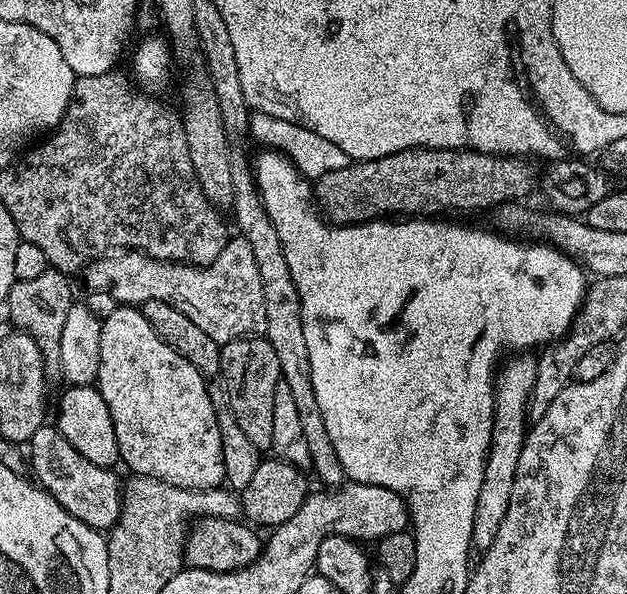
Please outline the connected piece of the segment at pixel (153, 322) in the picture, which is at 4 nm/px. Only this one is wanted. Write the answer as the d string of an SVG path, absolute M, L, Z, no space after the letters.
M149 300L141 304L140 310L144 314L144 318L148 318L148 326L152 326L152 330L156 330L156 334L160 334L160 338L164 342L168 342L168 346L172 346L172 350L176 350L176 354L188 358L188 362L192 362L192 366L196 366L196 370L200 370L200 374L209 382L206 389L212 398L212 406L216 410L216 418L220 426L225 483L235 493L241 494L251 478L255 476L256 466L260 466L264 456L259 448L252 446L252 442L244 434L244 430L240 430L240 426L236 423L236 418L226 401L226 387L219 379L222 375L220 345L212 338L208 338L208 334L204 334L204 330L200 330L200 326L196 326L196 322L191 322L185 314L180 314L180 310L176 310L176 306L168 306L168 302Z

